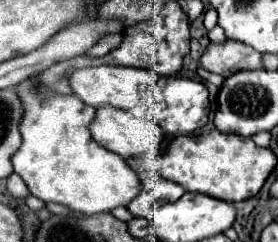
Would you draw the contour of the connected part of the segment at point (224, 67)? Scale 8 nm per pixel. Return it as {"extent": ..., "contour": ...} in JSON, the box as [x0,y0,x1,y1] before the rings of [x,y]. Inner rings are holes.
{"extent":[200,39,262,77],"contour":[[[226,39],[224,43],[208,43],[200,57],[200,65],[210,71],[228,77],[230,73],[238,69],[258,69],[262,67],[260,63],[260,53],[256,53],[252,47]]]}

